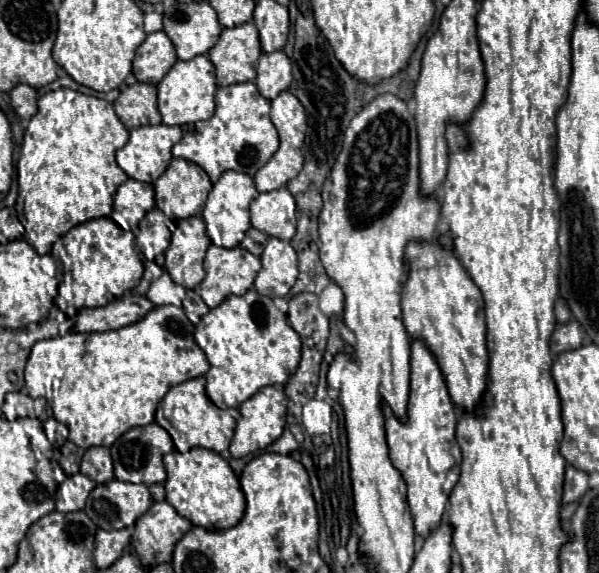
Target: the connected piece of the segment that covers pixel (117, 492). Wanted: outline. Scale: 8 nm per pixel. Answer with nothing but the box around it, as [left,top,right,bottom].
[84,480,152,530]

